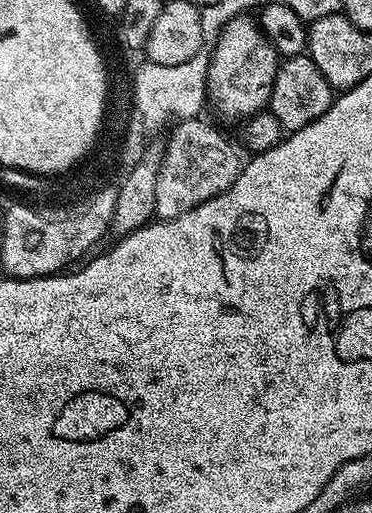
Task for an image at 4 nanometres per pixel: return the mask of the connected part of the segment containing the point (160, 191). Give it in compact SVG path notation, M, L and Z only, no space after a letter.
M204 117L181 119L176 125L168 145L163 146L158 185L154 189L155 218L160 221L182 217L182 213L190 213L190 209L231 189L242 166L237 144L211 127Z

